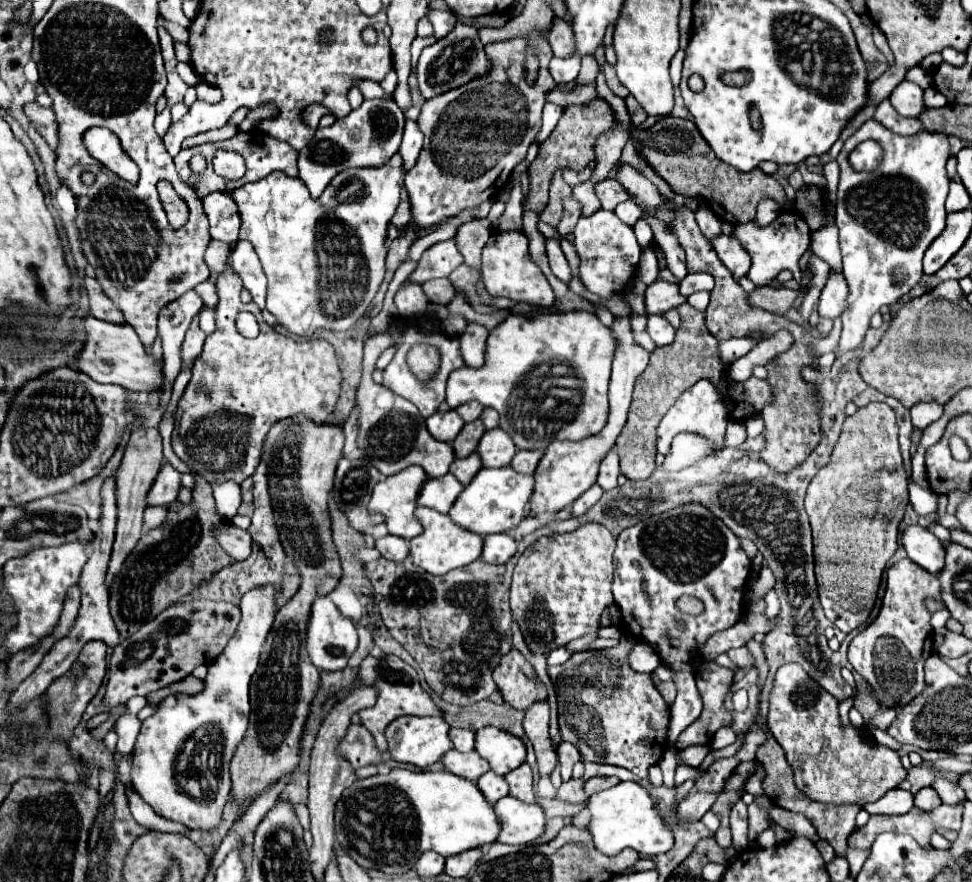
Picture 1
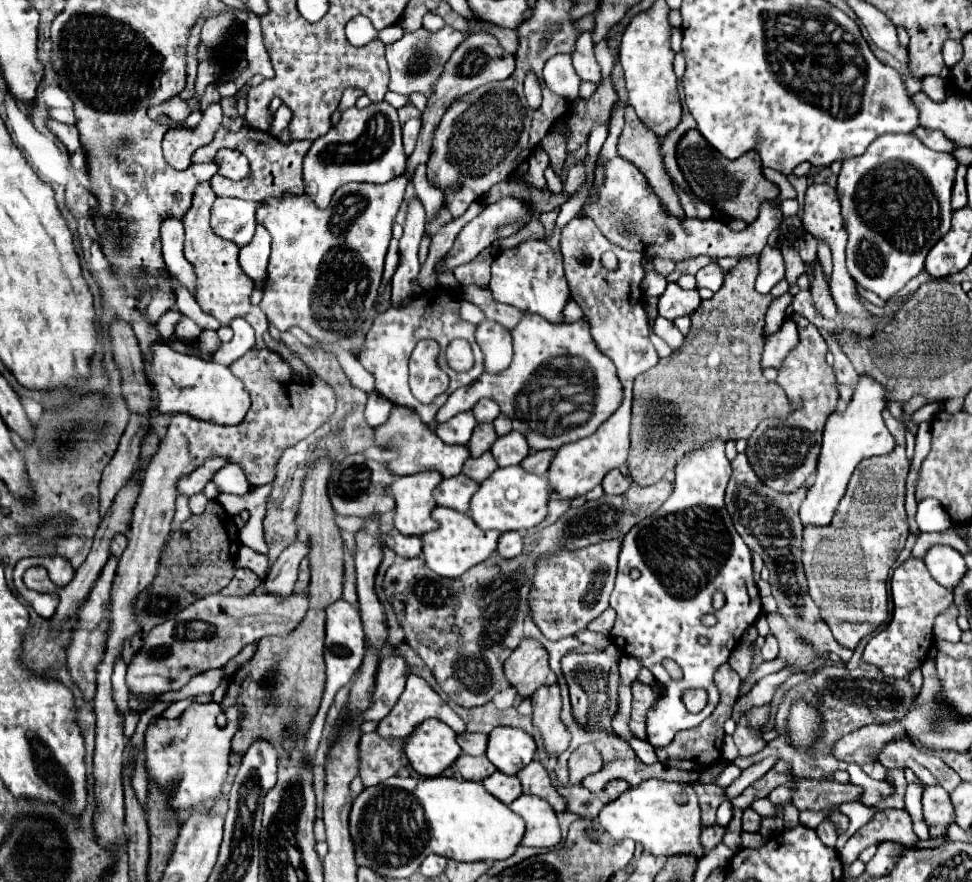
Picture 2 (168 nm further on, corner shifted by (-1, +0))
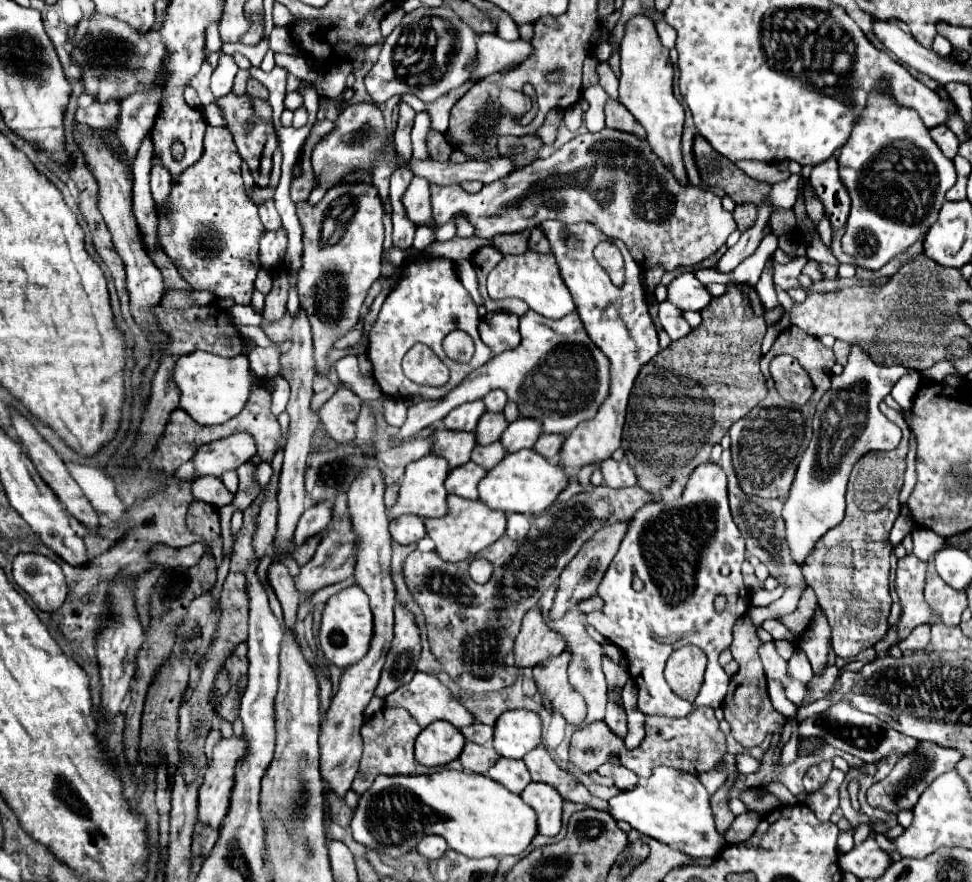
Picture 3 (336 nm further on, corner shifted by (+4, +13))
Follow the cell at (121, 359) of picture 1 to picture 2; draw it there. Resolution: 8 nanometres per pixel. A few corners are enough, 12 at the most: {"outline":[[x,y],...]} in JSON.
{"outline":[[154,342],[144,376],[160,412],[238,424],[248,392],[228,366]]}

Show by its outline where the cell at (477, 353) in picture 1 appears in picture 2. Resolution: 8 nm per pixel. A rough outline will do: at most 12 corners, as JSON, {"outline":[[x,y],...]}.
{"outline":[[496,322],[476,328],[484,370],[498,374],[512,362],[512,338]]}

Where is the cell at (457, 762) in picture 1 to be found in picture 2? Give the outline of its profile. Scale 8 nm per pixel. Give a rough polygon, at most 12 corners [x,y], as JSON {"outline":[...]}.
{"outline":[[460,754],[454,766],[464,780],[482,782],[496,772],[486,756]]}

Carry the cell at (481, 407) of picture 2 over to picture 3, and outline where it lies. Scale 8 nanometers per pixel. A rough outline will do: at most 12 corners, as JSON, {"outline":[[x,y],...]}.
{"outline":[[495,389],[483,397],[487,411],[503,411],[507,395]]}

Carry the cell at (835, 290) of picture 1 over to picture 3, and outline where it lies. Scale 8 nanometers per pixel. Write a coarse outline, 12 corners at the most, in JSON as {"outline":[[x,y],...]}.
{"outline":[[835,155],[813,167],[809,183],[833,229],[847,223],[851,199]]}

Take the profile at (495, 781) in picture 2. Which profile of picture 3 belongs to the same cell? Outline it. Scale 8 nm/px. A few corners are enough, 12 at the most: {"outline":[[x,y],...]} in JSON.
{"outline":[[501,757],[487,775],[517,795],[531,783],[523,761]]}

